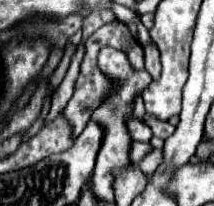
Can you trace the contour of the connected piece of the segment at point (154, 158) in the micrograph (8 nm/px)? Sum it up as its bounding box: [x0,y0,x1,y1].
[140,148,164,174]

